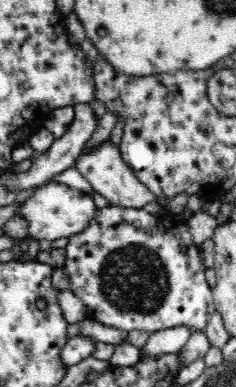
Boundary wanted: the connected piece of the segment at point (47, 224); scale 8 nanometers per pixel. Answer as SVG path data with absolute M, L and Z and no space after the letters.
M52 180L46 186L36 189L32 196L26 198L20 208L16 210L16 215L20 219L24 219L28 225L27 239L52 242L58 238L68 238L72 234L78 234L80 230L84 230L88 226L88 222L94 218L96 208L90 195Z

